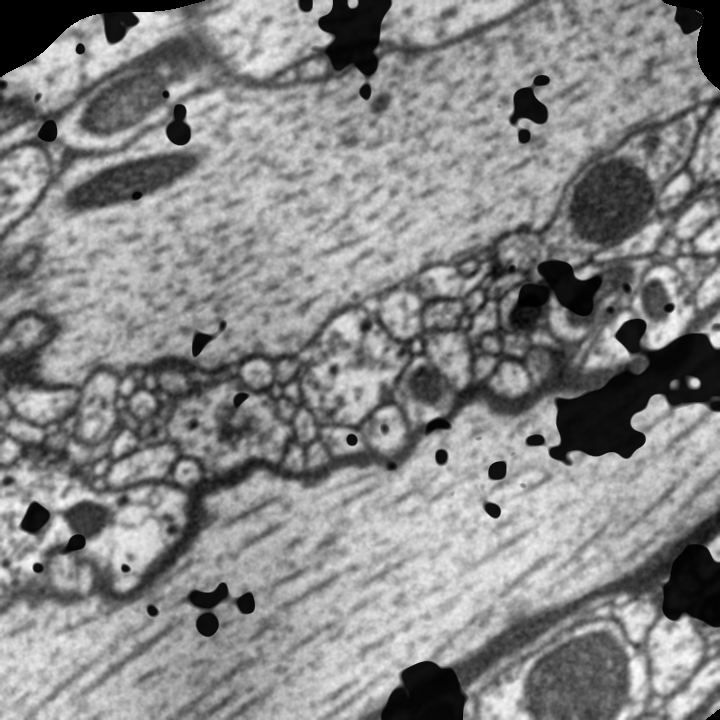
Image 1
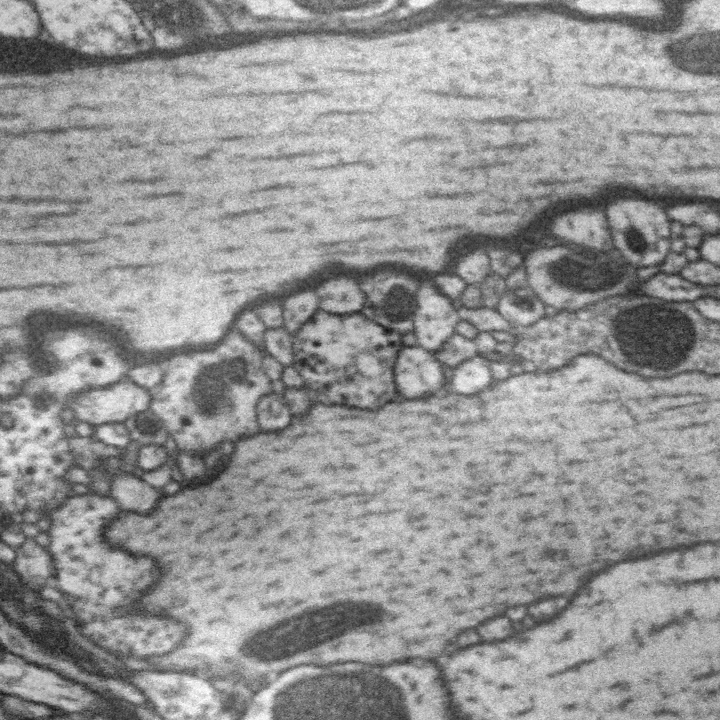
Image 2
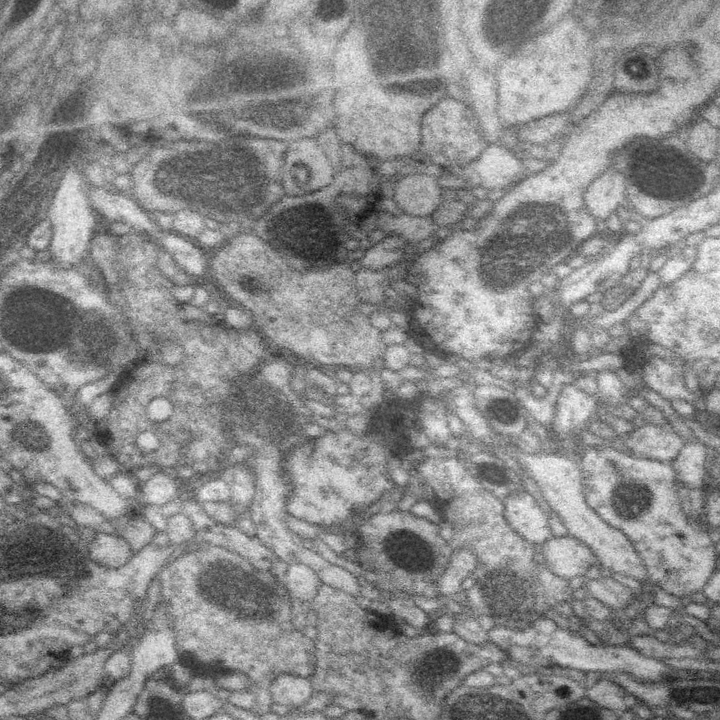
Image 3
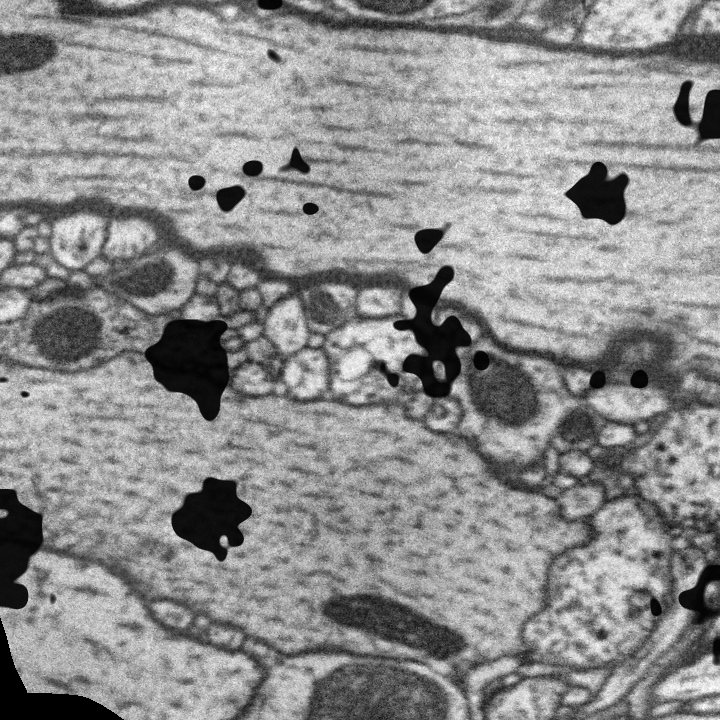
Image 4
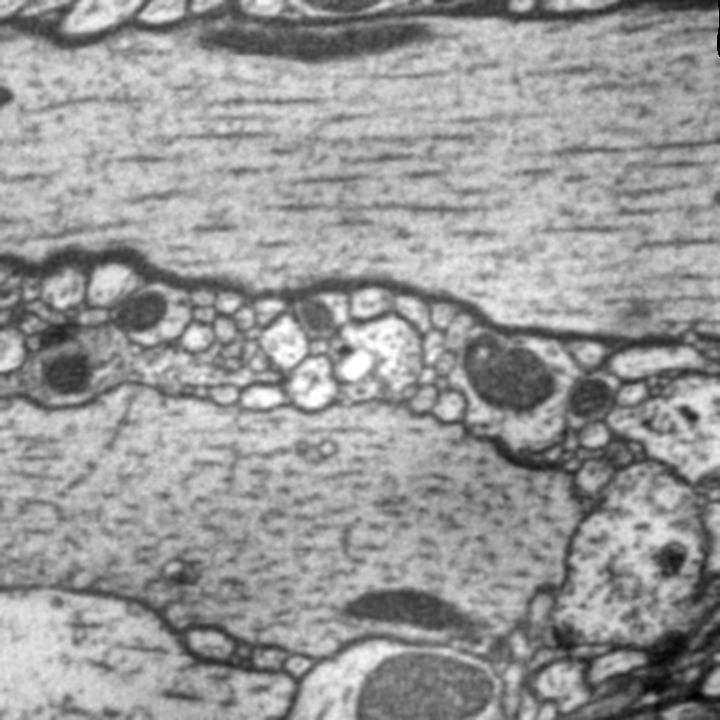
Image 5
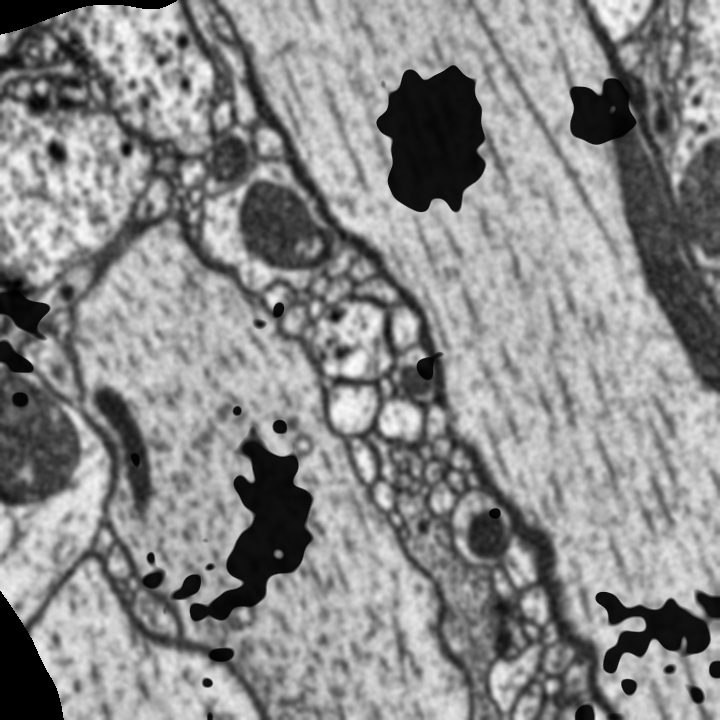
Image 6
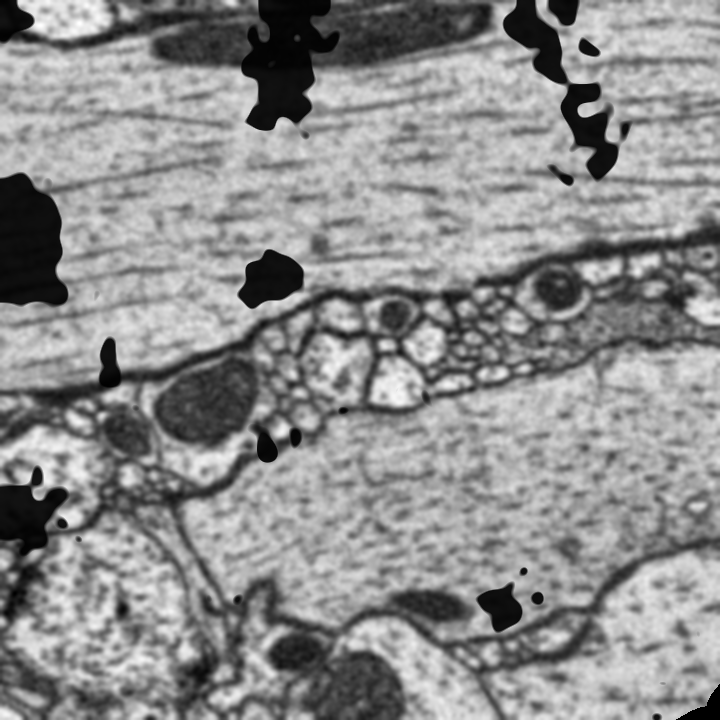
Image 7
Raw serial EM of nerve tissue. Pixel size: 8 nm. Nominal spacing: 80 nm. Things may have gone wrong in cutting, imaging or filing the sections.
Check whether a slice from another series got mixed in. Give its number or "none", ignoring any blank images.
3

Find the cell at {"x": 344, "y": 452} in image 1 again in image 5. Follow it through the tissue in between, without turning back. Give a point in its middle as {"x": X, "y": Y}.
{"x": 416, "y": 311}

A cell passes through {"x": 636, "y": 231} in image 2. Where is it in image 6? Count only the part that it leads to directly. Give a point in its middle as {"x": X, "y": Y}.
{"x": 534, "y": 604}

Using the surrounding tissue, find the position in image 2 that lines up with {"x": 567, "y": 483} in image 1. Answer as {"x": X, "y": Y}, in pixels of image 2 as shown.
{"x": 454, "y": 137}

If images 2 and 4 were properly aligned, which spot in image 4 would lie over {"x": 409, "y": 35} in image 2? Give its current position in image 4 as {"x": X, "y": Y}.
{"x": 310, "y": 35}

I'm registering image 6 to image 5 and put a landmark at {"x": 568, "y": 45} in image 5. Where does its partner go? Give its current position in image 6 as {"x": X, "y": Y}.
{"x": 565, "y": 42}

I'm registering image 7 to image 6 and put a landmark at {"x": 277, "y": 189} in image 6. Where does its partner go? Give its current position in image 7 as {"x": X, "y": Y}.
{"x": 173, "y": 394}

